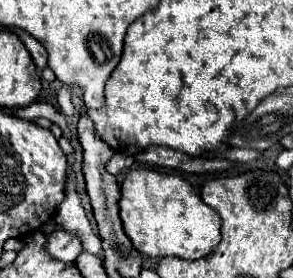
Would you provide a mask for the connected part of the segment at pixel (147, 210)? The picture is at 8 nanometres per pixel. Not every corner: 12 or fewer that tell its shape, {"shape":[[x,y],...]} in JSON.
{"shape":[[132,169],[120,219],[148,257],[202,259],[220,217],[180,175]]}

